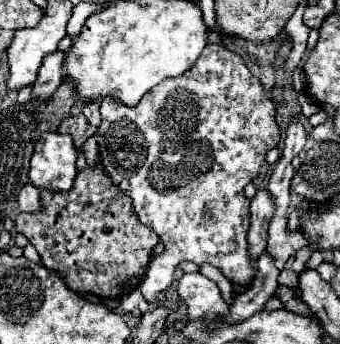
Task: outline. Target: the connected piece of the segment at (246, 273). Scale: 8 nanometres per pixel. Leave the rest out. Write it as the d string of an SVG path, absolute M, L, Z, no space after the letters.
M208 45L204 47L200 59L196 65L192 65L192 69L188 69L182 77L176 77L176 79L166 79L162 83L158 83L152 91L148 91L140 103L136 107L128 107L124 105L122 101L114 99L114 97L104 97L102 103L100 103L100 115L102 115L102 121L100 121L100 127L96 131L96 137L98 137L98 147L100 147L100 163L104 165L104 169L108 171L110 179L132 197L132 203L134 203L134 211L138 215L138 219L148 225L152 231L156 231L156 235L162 239L164 243L164 253L158 255L158 257L152 257L152 263L140 283L140 291L144 295L144 299L148 303L154 303L158 299L160 293L164 293L170 285L172 285L172 279L174 279L174 271L178 267L178 263L182 261L192 261L196 265L200 263L210 263L214 267L218 267L234 285L240 285L240 287L250 287L258 275L258 265L256 261L250 257L248 253L248 227L250 227L250 199L244 197L244 187L258 175L260 171L260 165L264 163L264 157L266 153L278 145L280 141L280 129L278 129L278 123L274 119L276 115L276 109L274 109L274 103L268 99L268 95L264 93L264 87L260 83L260 79L256 79L248 65L244 63L242 55L238 55L236 51L232 49L226 49L222 45Z

